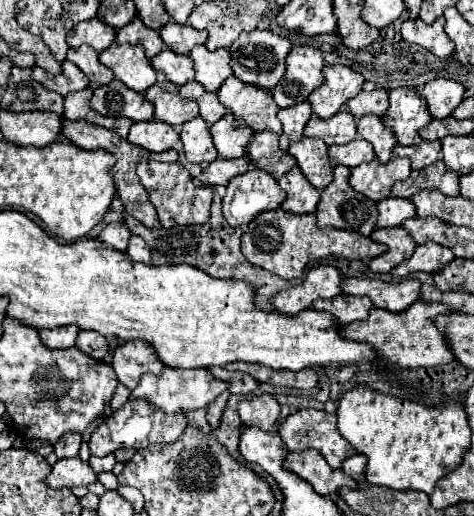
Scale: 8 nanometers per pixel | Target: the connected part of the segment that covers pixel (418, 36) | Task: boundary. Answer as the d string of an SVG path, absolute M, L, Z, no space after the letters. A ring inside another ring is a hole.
M420 18L402 22L402 38L406 42L420 44L440 58L448 58L454 52L454 42L444 32L444 18L436 18L432 24L422 22Z

